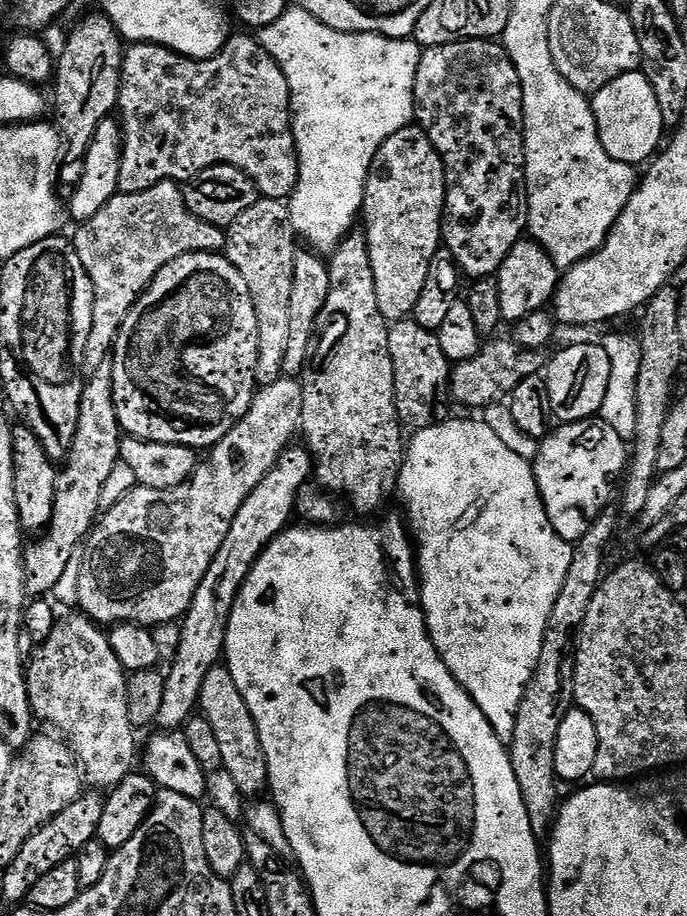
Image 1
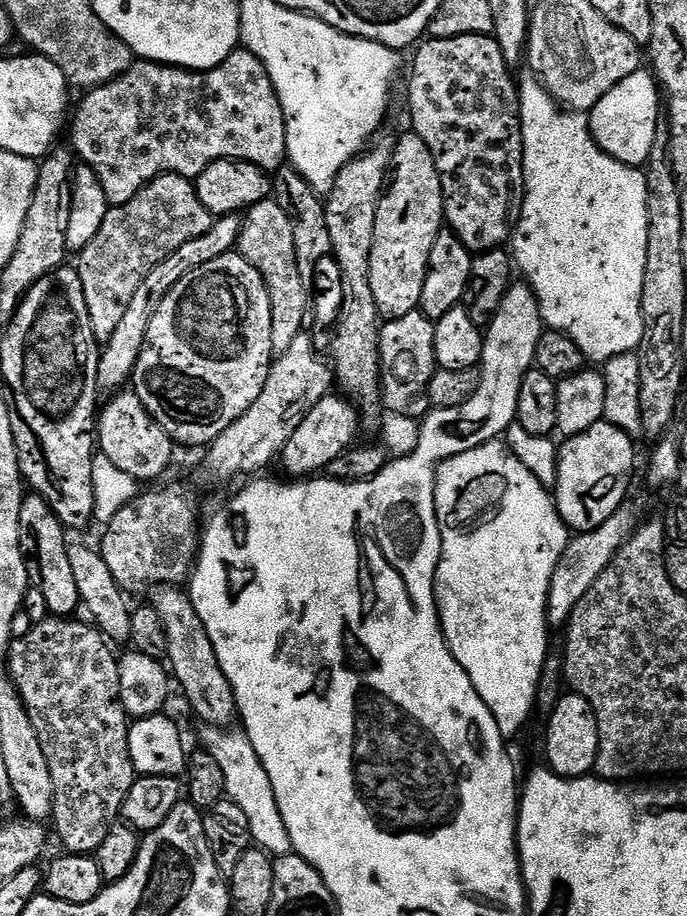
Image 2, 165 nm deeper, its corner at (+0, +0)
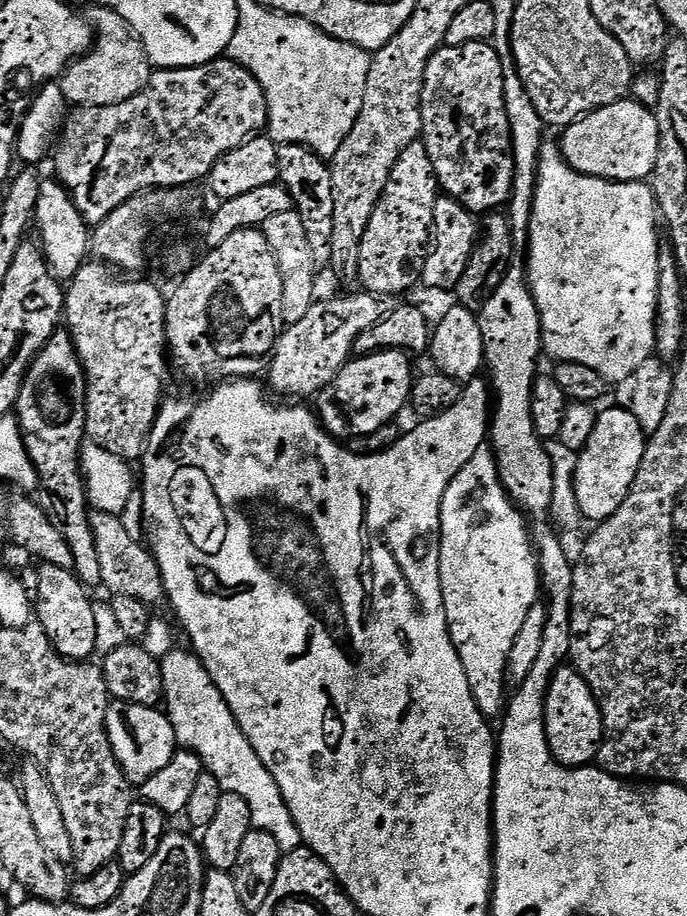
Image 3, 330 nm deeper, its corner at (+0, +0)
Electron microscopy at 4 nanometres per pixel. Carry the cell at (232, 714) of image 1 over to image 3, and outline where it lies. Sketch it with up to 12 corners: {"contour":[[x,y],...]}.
{"contour":[[89,515],[101,587],[165,599],[151,551],[117,515]]}

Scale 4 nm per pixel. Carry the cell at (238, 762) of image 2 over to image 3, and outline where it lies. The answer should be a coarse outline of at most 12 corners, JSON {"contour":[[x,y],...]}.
{"contour":[[195,653],[159,661],[177,745],[243,798],[281,853],[302,841],[281,791]]}

